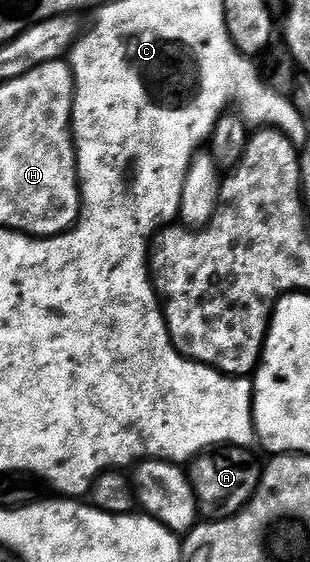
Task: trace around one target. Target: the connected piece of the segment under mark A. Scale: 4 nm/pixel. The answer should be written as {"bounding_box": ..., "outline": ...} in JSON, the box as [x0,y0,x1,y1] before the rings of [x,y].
{"bounding_box":[189,446,261,522],"outline":[[[223,446],[218,450],[205,451],[194,458],[189,468],[189,479],[204,517],[212,516],[210,519],[215,522],[226,520],[228,516],[237,515],[249,503],[259,488],[261,475],[261,464],[251,454],[246,448]]]}

